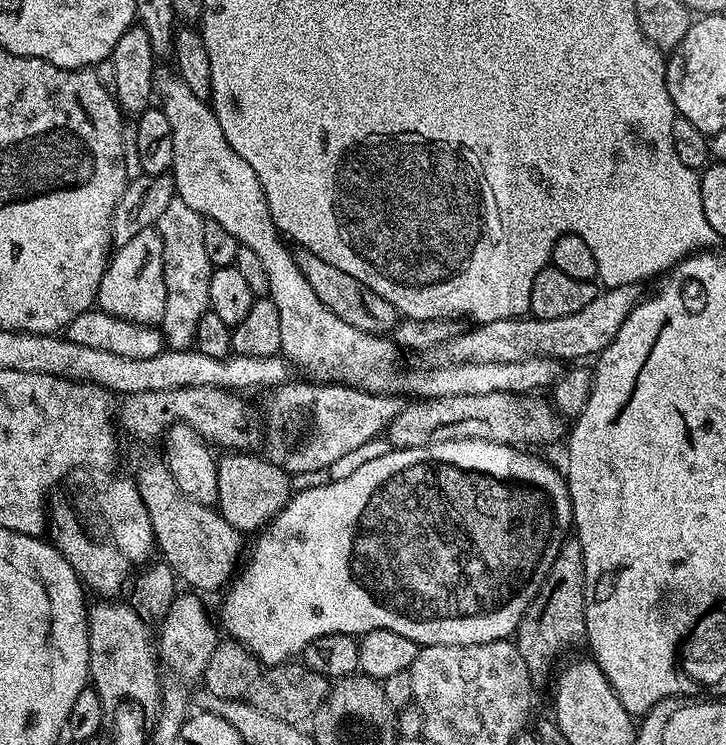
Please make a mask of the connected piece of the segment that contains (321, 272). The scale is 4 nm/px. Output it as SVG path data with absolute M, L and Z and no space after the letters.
M297 247L293 251L293 256L295 265L298 266L298 270L302 271L302 276L306 278L306 282L309 283L318 300L332 314L341 318L342 322L346 322L348 326L372 335L391 333L400 315L396 308L391 306L390 302L386 302L381 295L375 294L369 287L362 286L350 274L343 273L338 266L333 266L330 262L323 261L313 251Z

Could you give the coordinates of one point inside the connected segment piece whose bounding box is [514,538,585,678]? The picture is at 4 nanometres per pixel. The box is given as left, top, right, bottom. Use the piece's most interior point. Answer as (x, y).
(555, 618)

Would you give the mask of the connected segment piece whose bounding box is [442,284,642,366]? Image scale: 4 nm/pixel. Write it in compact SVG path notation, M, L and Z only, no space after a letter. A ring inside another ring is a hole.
M627 284L626 286L618 286L601 291L594 298L594 302L590 302L590 306L586 306L582 310L578 310L578 314L566 314L566 318L550 318L549 320L537 320L535 318L517 318L515 320L499 320L498 322L486 322L485 324L476 324L469 332L461 331L452 337L447 344L443 345L442 352L452 359L453 365L465 364L517 364L523 360L555 360L563 362L563 360L574 360L570 362L580 362L583 356L589 358L595 357L606 346L610 346L610 342L614 342L614 338L618 334L618 330L622 330L622 322L626 322L626 318L637 306L641 299L641 289L635 284Z

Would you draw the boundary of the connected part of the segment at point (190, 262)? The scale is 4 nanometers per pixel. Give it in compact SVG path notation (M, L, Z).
M173 198L170 206L158 218L156 231L164 243L164 277L166 278L166 314L158 325L164 333L164 343L172 350L188 350L194 344L198 318L210 311L210 278L213 266L206 258L202 226L205 217L198 215L186 202Z

